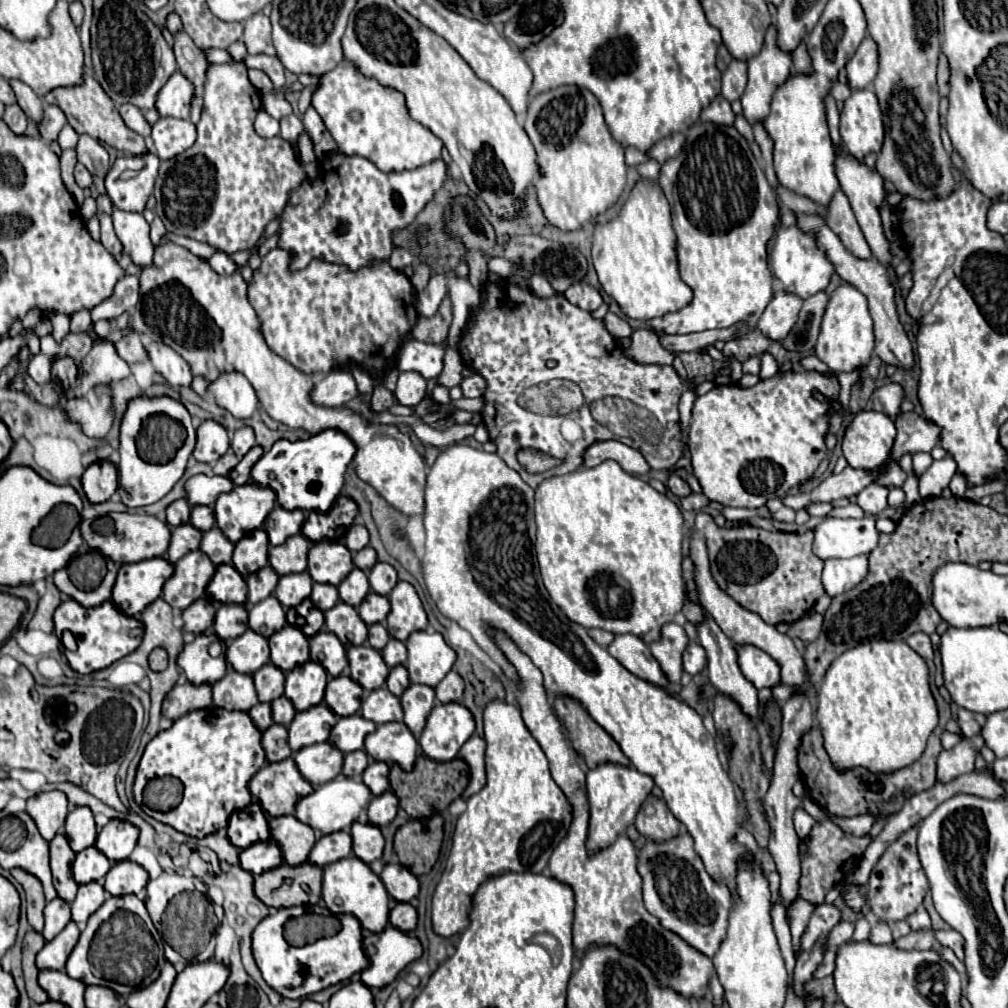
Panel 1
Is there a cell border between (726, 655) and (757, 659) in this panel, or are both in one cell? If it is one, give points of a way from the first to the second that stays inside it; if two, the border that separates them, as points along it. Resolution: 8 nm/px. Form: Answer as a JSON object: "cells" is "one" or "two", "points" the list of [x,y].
{"cells":"two","points":[[736,647],[741,672],[758,691]]}

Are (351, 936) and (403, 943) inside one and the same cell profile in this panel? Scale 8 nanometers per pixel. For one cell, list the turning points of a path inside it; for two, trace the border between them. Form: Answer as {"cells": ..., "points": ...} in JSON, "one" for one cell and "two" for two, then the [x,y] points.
{"cells":"two","points":[[359,976],[360,973],[369,965],[369,961],[365,956],[364,950],[362,949],[362,938]]}

